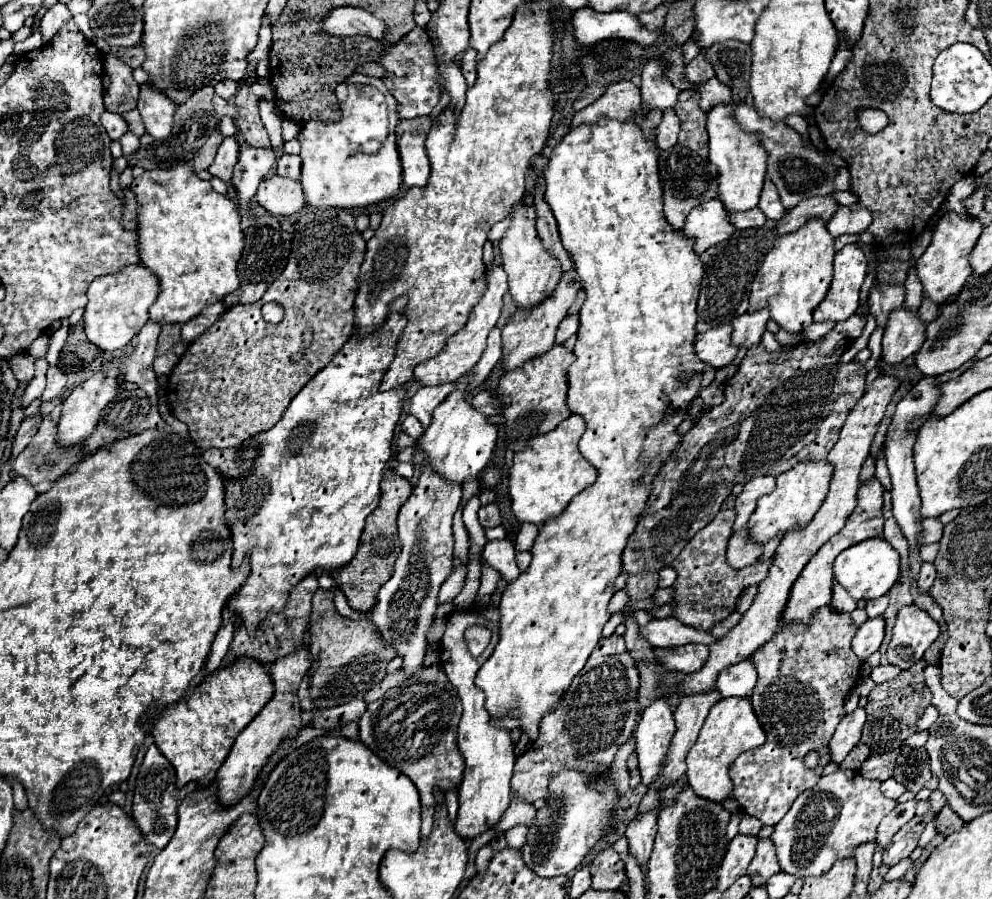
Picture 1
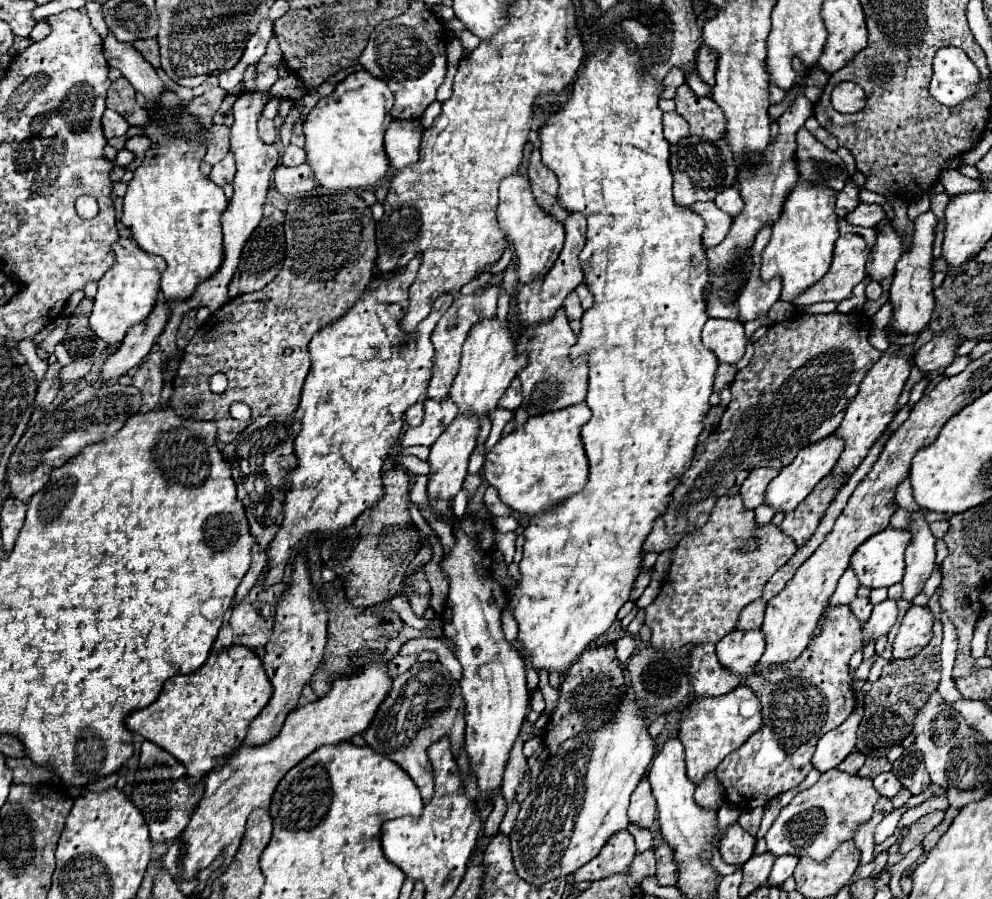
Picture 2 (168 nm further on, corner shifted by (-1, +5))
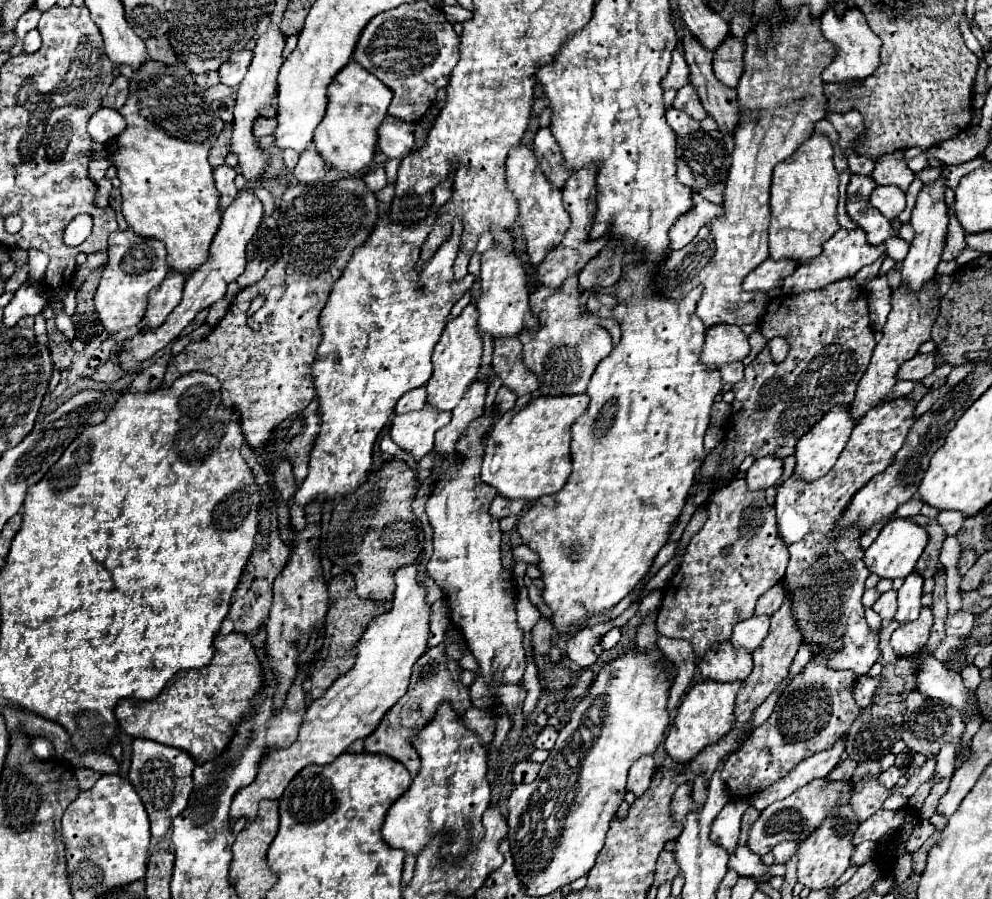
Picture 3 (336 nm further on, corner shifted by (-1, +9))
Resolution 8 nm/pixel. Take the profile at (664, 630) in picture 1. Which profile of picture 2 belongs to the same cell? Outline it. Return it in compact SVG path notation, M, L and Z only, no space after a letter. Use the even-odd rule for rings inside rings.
M732 631L716 645L720 663L738 675L748 675L754 671L758 659L764 653L764 633L756 631Z

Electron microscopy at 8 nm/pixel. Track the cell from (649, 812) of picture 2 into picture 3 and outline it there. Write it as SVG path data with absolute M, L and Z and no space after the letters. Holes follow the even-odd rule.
M640 757L628 771L628 791L632 791L636 797L644 795L652 783L652 771L654 771L654 759L652 757Z

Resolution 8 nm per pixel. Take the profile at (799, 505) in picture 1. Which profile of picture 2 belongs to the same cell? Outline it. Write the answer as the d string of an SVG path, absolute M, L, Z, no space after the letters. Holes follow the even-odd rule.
M828 435L816 443L810 443L810 447L804 447L796 455L796 459L790 465L786 465L780 471L780 475L768 485L766 505L770 505L774 511L784 511L784 513L796 509L798 503L802 503L812 493L812 489L818 485L818 481L832 471L832 467L836 465L836 461L842 453L842 447L844 447L844 441L838 435Z

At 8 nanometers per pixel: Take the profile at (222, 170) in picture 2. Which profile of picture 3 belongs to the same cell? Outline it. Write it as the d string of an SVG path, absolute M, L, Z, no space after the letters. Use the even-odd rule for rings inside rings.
M220 165L214 169L214 181L216 181L216 189L220 191L220 209L226 209L234 197L238 195L238 189L234 187L234 177L236 177L236 169L234 167L226 167Z

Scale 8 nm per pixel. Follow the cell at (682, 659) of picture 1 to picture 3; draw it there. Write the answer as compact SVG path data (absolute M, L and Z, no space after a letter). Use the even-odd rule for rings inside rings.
M730 641L712 645L698 661L698 671L704 679L714 681L744 681L752 671L752 653L738 651Z

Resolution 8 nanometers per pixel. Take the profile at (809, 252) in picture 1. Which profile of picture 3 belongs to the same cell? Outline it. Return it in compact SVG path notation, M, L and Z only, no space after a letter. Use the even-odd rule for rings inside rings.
M812 135L796 155L778 163L772 175L770 195L770 259L792 259L798 265L822 253L822 245L840 229L836 219L838 173L832 163L832 143L824 135Z

